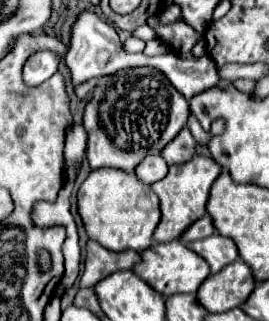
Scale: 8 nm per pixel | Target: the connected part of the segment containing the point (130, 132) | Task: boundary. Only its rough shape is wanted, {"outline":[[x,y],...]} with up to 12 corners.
{"outline":[[156,69],[100,79],[84,111],[88,163],[132,173],[186,125]]}

